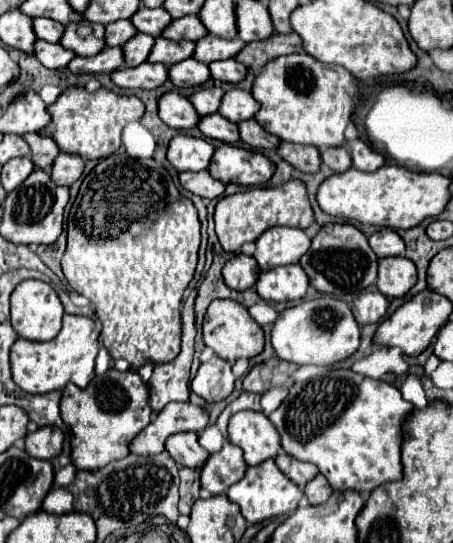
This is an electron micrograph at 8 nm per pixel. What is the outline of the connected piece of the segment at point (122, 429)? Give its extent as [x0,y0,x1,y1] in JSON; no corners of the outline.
[61,369,149,471]

